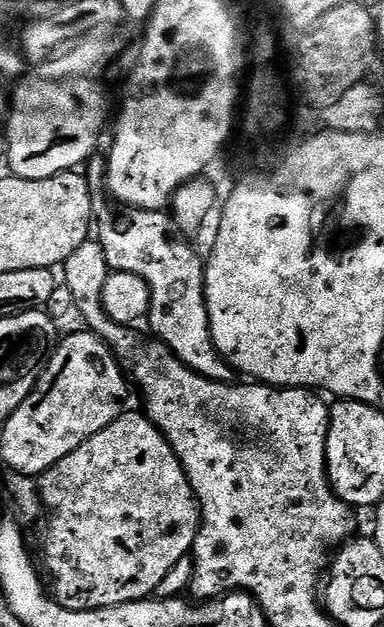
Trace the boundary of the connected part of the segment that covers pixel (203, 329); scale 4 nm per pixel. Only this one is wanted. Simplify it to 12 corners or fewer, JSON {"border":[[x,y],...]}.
{"border":[[92,192],[112,272],[148,283],[147,322],[181,362],[234,384],[210,331],[205,259],[168,212]]}

